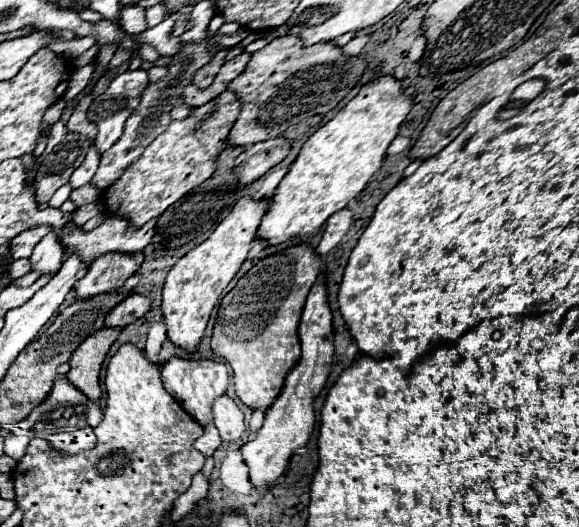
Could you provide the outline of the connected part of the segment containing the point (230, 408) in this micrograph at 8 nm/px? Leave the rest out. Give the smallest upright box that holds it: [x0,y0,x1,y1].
[213,395,247,441]

